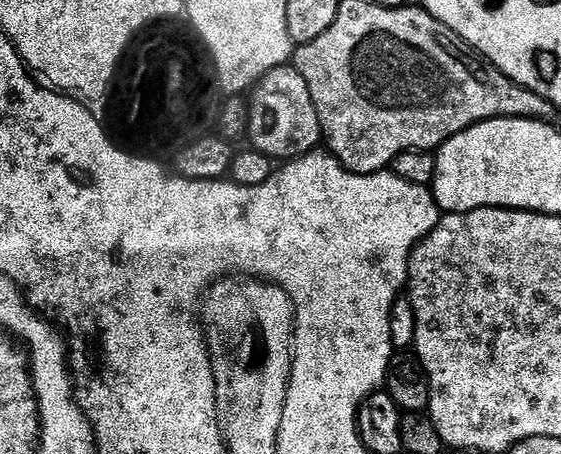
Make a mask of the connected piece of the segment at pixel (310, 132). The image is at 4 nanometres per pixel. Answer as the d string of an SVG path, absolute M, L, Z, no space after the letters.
M282 66L271 70L252 89L249 110L249 131L252 147L273 157L277 162L293 162L314 151L322 143L321 123L311 102L311 90L307 78L292 66Z

